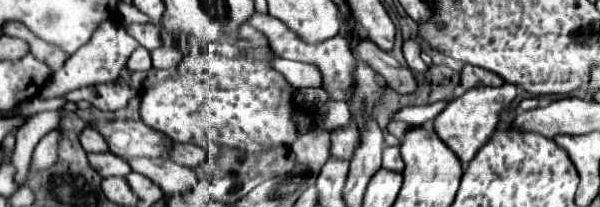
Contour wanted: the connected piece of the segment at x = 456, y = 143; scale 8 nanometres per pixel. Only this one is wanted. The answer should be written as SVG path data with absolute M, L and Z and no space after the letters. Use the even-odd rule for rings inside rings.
M503 84L499 88L489 88L489 86L473 88L465 92L463 96L455 98L453 102L449 102L449 106L435 118L433 130L435 134L439 134L439 138L447 144L447 148L451 148L453 154L465 166L471 162L477 150L483 144L487 144L487 140L493 136L497 122L499 122L499 114L513 102L515 96L517 96L517 88L513 84Z

